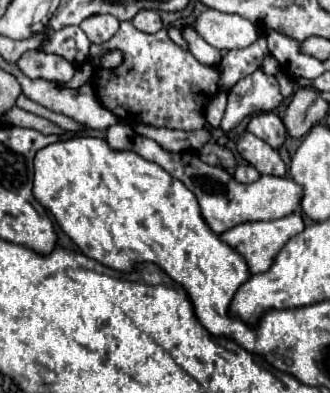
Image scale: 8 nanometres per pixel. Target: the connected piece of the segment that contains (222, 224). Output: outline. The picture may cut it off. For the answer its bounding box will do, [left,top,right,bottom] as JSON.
[107,123,303,235]

